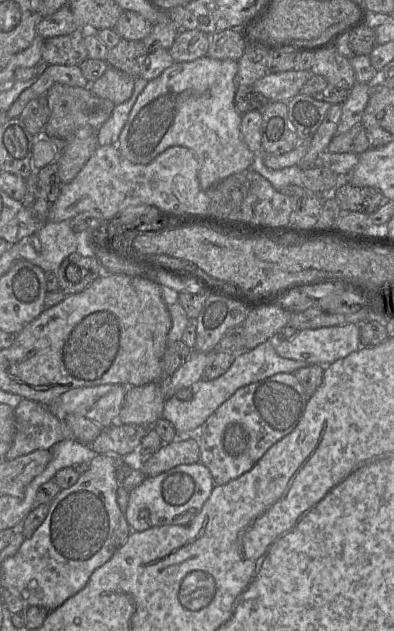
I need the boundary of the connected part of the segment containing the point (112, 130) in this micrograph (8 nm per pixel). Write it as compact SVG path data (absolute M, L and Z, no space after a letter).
M142 77L136 78L130 99L116 105L110 118L96 132L99 146L116 145L118 143L120 133L129 118L130 111L148 82Z

